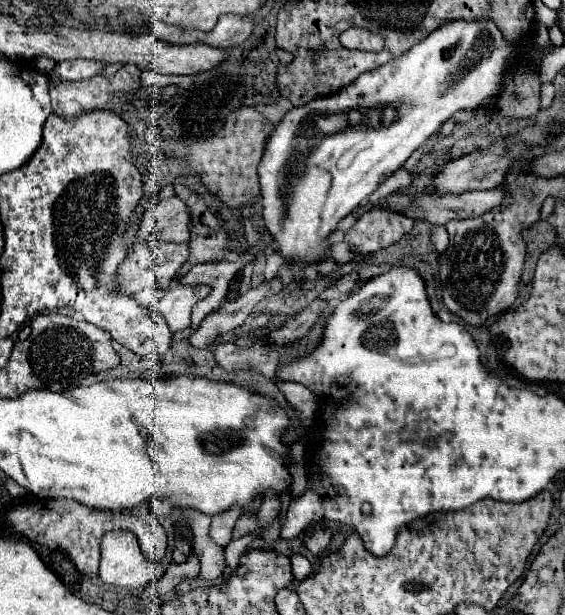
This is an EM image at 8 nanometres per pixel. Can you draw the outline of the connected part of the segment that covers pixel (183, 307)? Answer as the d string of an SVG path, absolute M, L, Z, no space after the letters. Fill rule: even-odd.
M175 285L157 305L151 307L155 315L165 317L171 331L187 329L191 325L191 309L195 303L211 293L207 285Z

